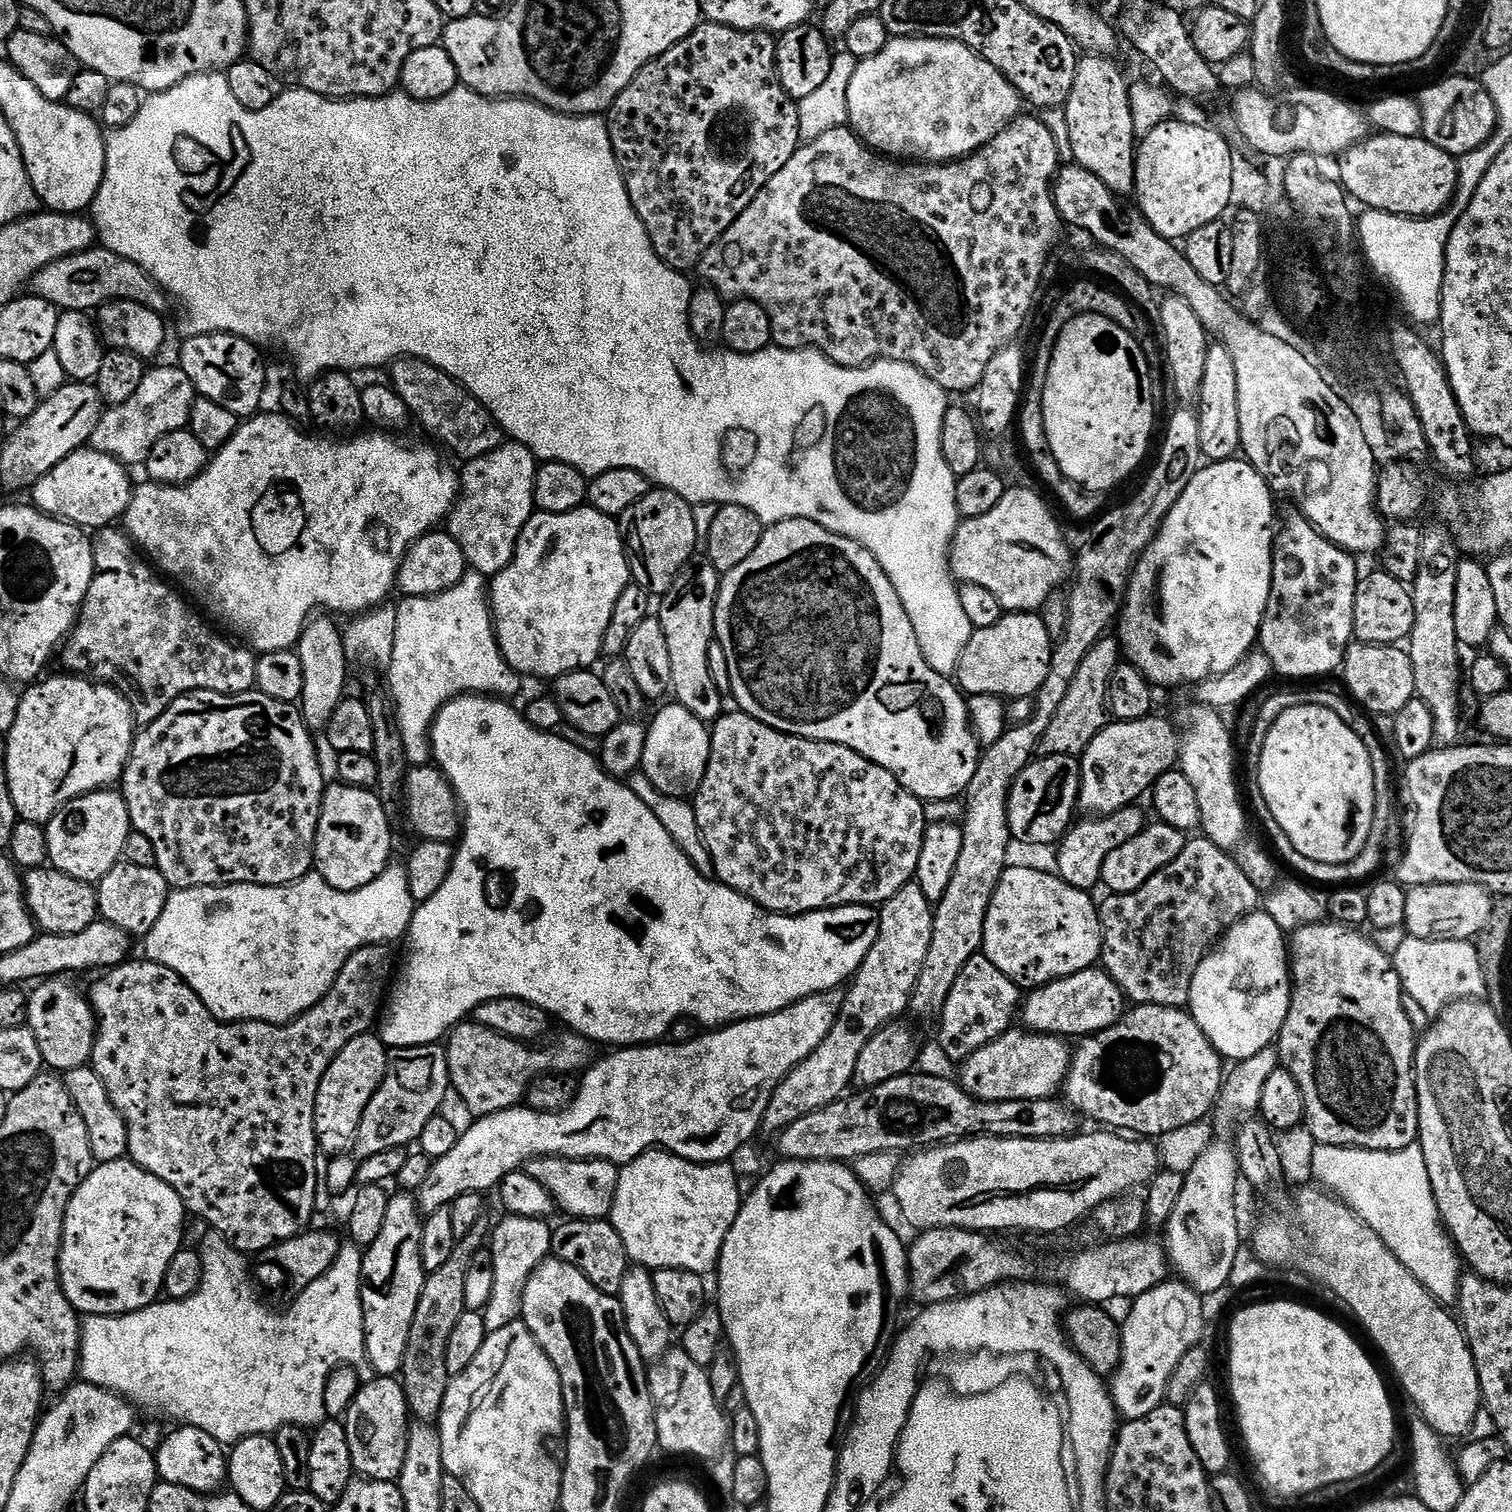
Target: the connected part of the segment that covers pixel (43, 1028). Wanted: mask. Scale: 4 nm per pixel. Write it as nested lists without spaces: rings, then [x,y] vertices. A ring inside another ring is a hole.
[[[49,978],[35,985],[36,993],[33,991],[28,997],[28,1022],[26,1027],[38,1038],[38,1050],[42,1050],[42,1058],[49,1069],[60,1074],[67,1074],[75,1068],[85,1067],[92,1059],[94,1042],[96,1041],[96,1030],[98,1021],[95,1011],[90,1003],[89,997],[84,996],[72,984],[67,984],[64,978]]]

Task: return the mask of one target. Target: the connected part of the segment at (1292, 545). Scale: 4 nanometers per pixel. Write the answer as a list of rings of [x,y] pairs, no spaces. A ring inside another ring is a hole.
[[[1295,518],[1284,529],[1281,527],[1275,533],[1274,543],[1272,545],[1272,585],[1270,586],[1270,598],[1264,611],[1264,620],[1260,624],[1260,635],[1258,637],[1259,647],[1263,653],[1272,660],[1273,669],[1279,671],[1284,676],[1324,676],[1327,672],[1332,672],[1341,667],[1344,663],[1344,656],[1348,651],[1349,644],[1354,640],[1354,594],[1356,593],[1356,582],[1358,571],[1351,555],[1339,548],[1336,544],[1331,544],[1329,540],[1311,524],[1310,521],[1303,518]]]

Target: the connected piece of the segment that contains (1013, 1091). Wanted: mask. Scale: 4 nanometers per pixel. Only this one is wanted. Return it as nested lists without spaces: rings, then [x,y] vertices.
[[[1009,1030],[997,1040],[992,1040],[982,1046],[973,1056],[963,1061],[964,1068],[958,1075],[958,1083],[969,1096],[977,1102],[989,1100],[990,1102],[1006,1102],[1007,1100],[1047,1100],[1053,1095],[1056,1087],[1063,1085],[1070,1070],[1070,1048],[1058,1036],[1037,1034],[1031,1030]]]

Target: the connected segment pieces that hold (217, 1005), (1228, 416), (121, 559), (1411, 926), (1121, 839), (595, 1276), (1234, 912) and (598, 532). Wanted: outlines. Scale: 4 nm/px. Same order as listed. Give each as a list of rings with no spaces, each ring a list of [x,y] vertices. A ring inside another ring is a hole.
[[[389,863],[388,868],[382,870],[382,874],[378,874],[378,878],[374,878],[374,882],[370,882],[370,886],[362,886],[353,892],[343,892],[330,886],[330,882],[326,882],[326,878],[322,878],[319,874],[309,874],[302,877],[301,880],[296,880],[293,884],[283,884],[282,886],[223,884],[221,886],[202,886],[201,888],[177,888],[169,895],[166,906],[162,906],[162,914],[159,916],[158,922],[154,922],[148,935],[143,937],[143,955],[156,964],[174,970],[174,974],[182,977],[190,986],[190,990],[194,990],[194,994],[198,994],[198,998],[202,998],[206,1010],[210,1010],[210,1014],[214,1014],[219,1020],[225,1022],[257,1020],[267,1024],[289,1024],[291,1020],[298,1019],[306,1010],[310,1010],[319,1000],[324,999],[325,994],[334,986],[342,966],[346,966],[348,959],[358,950],[371,944],[392,946],[395,940],[403,941],[407,937],[408,928],[412,925],[412,916],[416,912],[418,902],[410,894],[407,867],[403,863],[396,863]]]
[[[1216,342],[1209,347],[1205,374],[1198,393],[1198,415],[1200,429],[1198,442],[1200,455],[1205,461],[1231,460],[1241,451],[1240,427],[1238,426],[1238,370],[1234,368],[1234,358],[1223,343]]]
[[[100,530],[95,533],[92,553],[96,563],[96,575],[92,578],[92,585],[80,608],[76,626],[62,648],[64,664],[68,667],[65,669],[85,678],[111,682],[121,692],[131,694],[128,701],[133,717],[140,726],[154,722],[178,697],[187,692],[221,692],[227,696],[237,696],[253,691],[256,688],[257,657],[247,647],[237,646],[231,639],[223,640],[218,633],[211,632],[184,605],[185,597],[171,583],[161,579],[137,555],[131,539],[123,531],[112,531],[116,530]]]
[[[1423,884],[1417,888],[1408,888],[1406,896],[1406,914],[1402,921],[1407,935],[1422,940],[1469,940],[1475,938],[1490,918],[1494,905],[1493,893],[1477,884]]]
[[[1125,806],[1109,816],[1101,816],[1096,819],[1085,819],[1085,824],[1077,823],[1069,827],[1059,841],[1056,848],[1058,858],[1058,870],[1060,879],[1064,880],[1070,886],[1092,890],[1100,884],[1100,875],[1102,866],[1118,846],[1126,846],[1130,838],[1134,838],[1143,832],[1146,827],[1146,819],[1142,813],[1136,809],[1136,806]],[[1077,827],[1077,828],[1076,828]]]
[[[607,1219],[567,1221],[561,1228],[552,1233],[551,1255],[557,1260],[574,1266],[602,1294],[619,1297],[622,1290],[622,1278],[626,1278],[630,1261],[626,1254],[626,1246],[622,1246],[622,1238],[618,1238],[618,1230]]]
[[[1189,839],[1182,854],[1178,854],[1170,866],[1158,870],[1154,878],[1138,886],[1138,890],[1108,894],[1104,901],[1099,901],[1104,943],[1100,951],[1102,967],[1133,1005],[1153,1004],[1183,1009],[1188,1003],[1192,979],[1198,970],[1196,960],[1200,960],[1204,945],[1210,946],[1230,926],[1261,907],[1261,889],[1246,878],[1235,855],[1222,851],[1213,840],[1199,839]]]
[[[581,506],[562,514],[537,511],[526,522],[516,543],[516,553],[512,561],[490,580],[491,615],[495,623],[496,640],[500,644],[501,654],[513,671],[524,678],[525,676],[555,678],[565,676],[567,672],[591,669],[592,663],[598,658],[601,659],[604,651],[606,626],[610,626],[610,614],[614,614],[614,606],[618,603],[618,594],[622,594],[622,590],[626,590],[626,586],[631,580],[632,571],[628,565],[628,556],[624,552],[624,535],[620,532],[619,523],[613,517],[602,514],[590,506]]]

